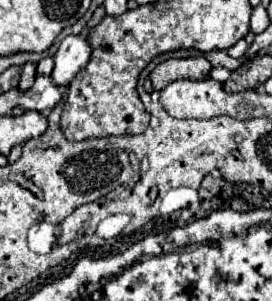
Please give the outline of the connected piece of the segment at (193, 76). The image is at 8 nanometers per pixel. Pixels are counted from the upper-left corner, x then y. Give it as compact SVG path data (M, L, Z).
M203 56L195 58L171 58L155 66L155 70L149 74L153 90L163 90L167 84L187 78L187 80L199 80L207 78L211 70L211 64Z

